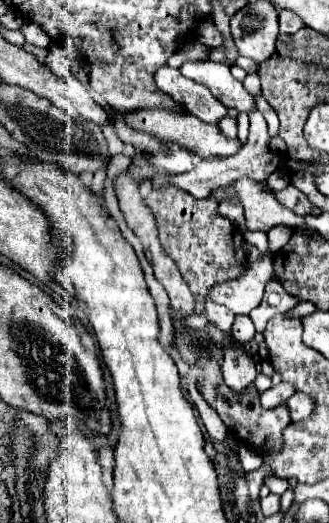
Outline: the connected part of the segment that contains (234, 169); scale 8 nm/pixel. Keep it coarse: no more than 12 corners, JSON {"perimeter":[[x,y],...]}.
{"perimeter":[[250,114],[244,148],[200,160],[180,176],[156,174],[152,188],[172,184],[196,198],[242,176],[264,182],[278,160],[266,120]]}

